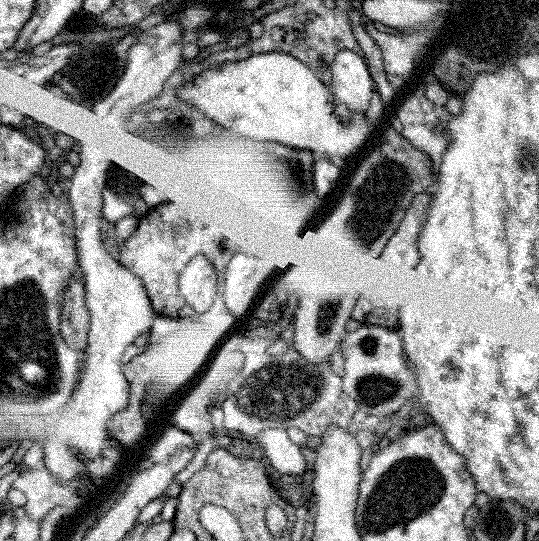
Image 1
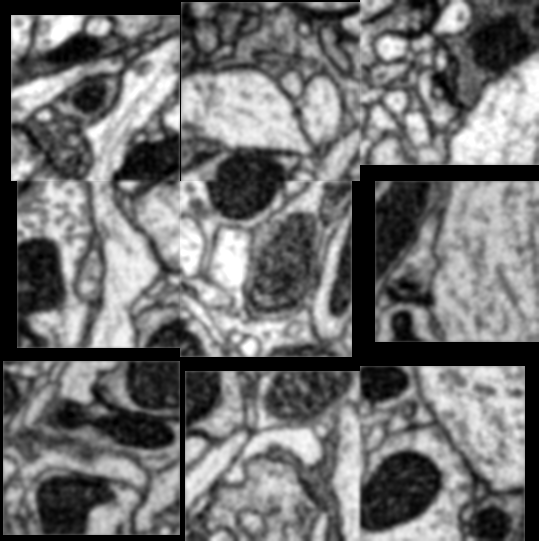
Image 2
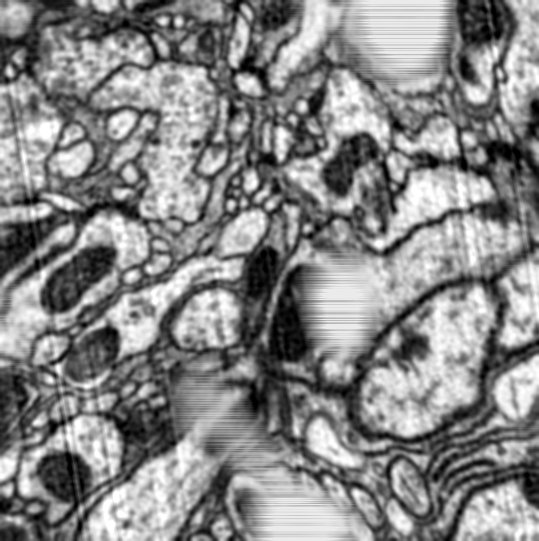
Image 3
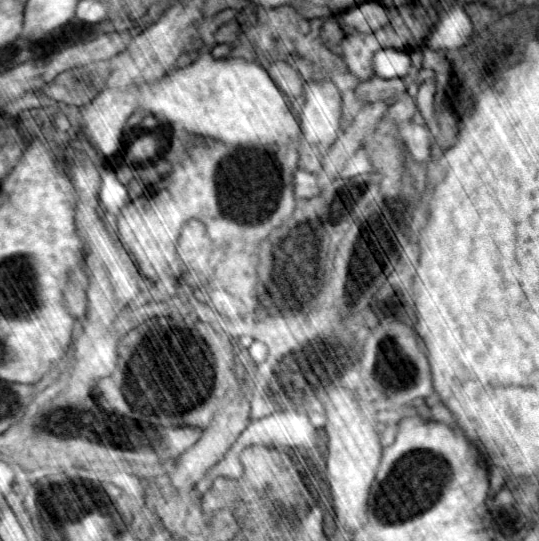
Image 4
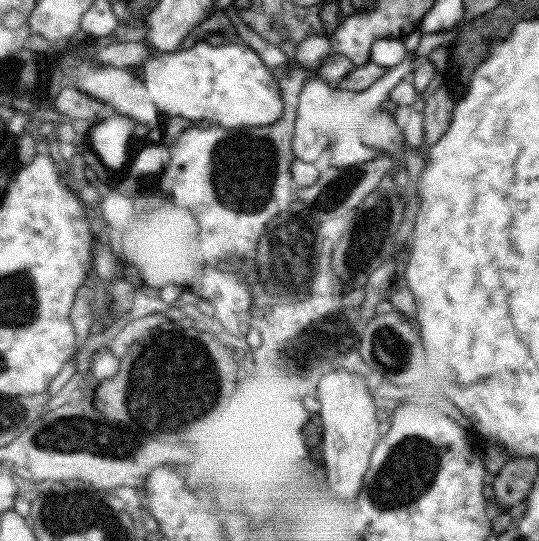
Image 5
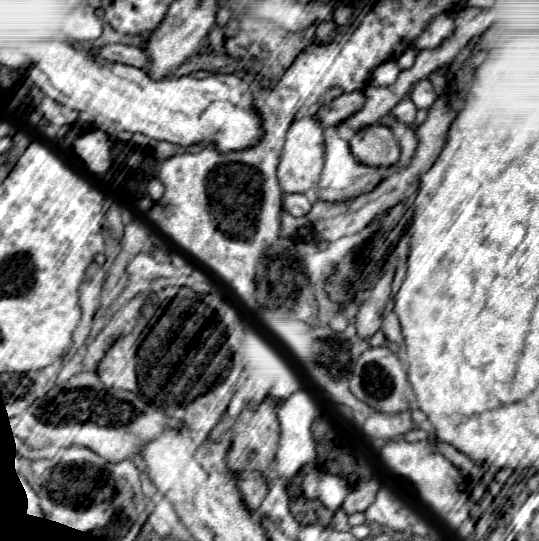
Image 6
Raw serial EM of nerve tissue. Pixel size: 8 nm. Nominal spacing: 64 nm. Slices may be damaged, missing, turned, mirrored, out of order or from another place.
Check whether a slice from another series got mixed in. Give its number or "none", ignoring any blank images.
3

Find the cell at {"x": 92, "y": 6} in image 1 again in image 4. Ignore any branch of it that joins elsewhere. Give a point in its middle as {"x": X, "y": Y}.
{"x": 91, "y": 10}

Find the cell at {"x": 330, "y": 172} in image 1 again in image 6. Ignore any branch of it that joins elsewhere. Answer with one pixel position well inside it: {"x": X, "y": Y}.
{"x": 295, "y": 205}

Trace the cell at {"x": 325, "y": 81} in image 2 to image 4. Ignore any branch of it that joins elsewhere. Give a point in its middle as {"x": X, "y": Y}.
{"x": 321, "y": 119}

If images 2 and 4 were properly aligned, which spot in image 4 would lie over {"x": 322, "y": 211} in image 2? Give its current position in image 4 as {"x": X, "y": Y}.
{"x": 330, "y": 215}

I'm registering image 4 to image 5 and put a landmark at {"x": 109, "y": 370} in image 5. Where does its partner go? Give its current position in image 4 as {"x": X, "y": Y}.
{"x": 105, "y": 357}

